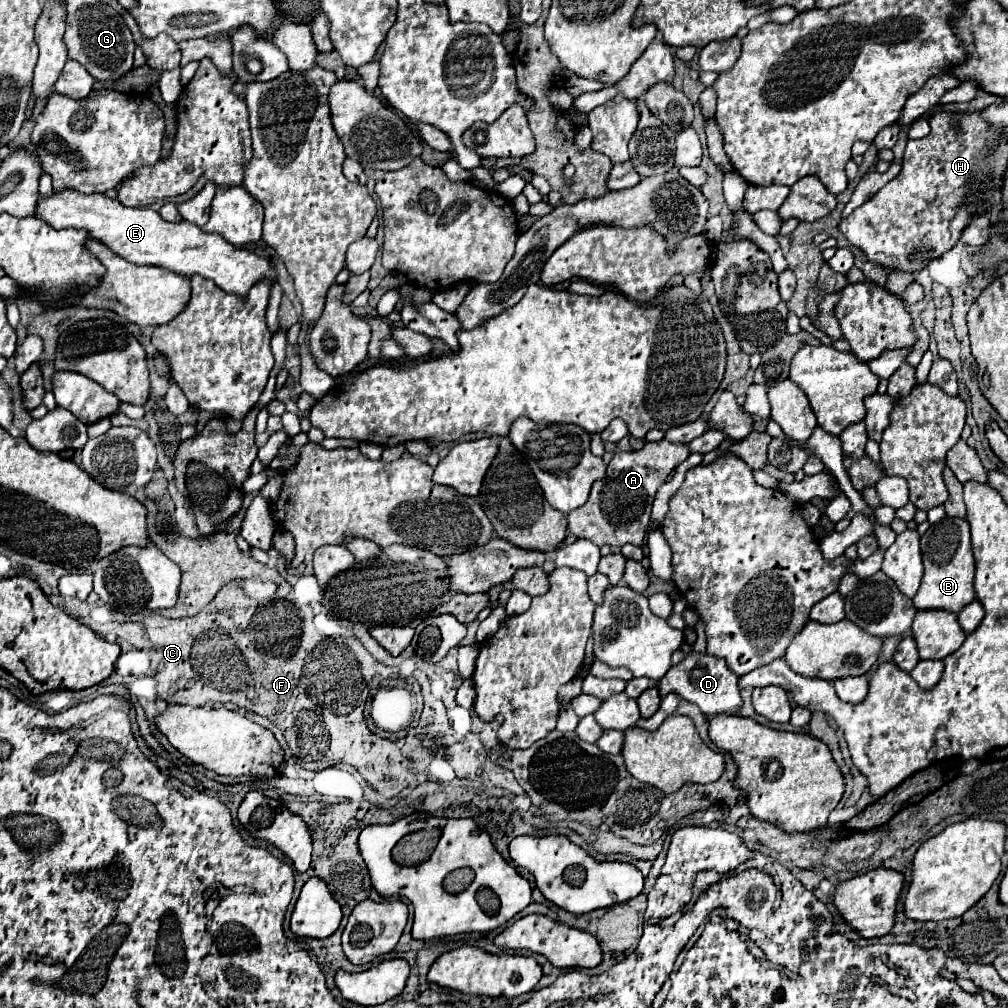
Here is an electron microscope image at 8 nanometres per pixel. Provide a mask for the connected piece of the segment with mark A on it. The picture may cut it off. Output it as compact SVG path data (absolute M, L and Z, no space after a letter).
M669 440L647 442L637 452L615 452L607 466L607 478L593 484L589 500L567 514L569 534L577 538L591 540L597 546L609 544L621 548L623 544L643 546L645 530L651 520L651 504L657 488L667 480L667 476L689 456L689 446Z

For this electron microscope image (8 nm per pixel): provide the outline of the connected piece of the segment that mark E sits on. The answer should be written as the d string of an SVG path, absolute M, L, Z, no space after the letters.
M63 190L59 194L41 198L35 216L39 216L41 220L47 220L47 224L51 224L53 228L59 228L59 230L63 230L63 228L87 228L93 238L99 238L103 244L111 246L113 252L117 252L119 256L123 256L129 262L161 266L165 270L177 272L179 276L195 276L197 274L197 276L213 280L221 290L225 290L229 294L235 294L235 296L239 296L243 300L247 298L251 286L261 282L263 278L267 278L269 284L277 282L277 272L273 270L273 266L271 266L271 262L267 258L263 258L263 256L259 256L255 252L249 252L245 248L233 246L219 234L207 234L199 226L195 226L195 224L191 224L187 220L181 220L181 222L173 224L173 222L163 220L151 208L127 208L119 200L107 198L105 194L89 194L87 196L87 194L79 194L75 190Z

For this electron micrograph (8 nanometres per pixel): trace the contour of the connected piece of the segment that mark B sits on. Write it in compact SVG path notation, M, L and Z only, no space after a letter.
M945 516L921 536L921 554L925 564L925 576L913 604L917 610L947 610L959 614L961 608L975 600L973 578L975 578L975 558L971 550L969 524L963 518Z

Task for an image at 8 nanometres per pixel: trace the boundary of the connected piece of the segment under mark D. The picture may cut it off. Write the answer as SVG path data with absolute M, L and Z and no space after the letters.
M691 652L689 656L685 656L685 660L681 664L671 666L667 676L659 682L659 692L661 692L661 696L675 692L679 698L697 704L701 708L701 712L709 718L717 716L717 714L739 714L739 710L743 706L739 676L729 670L725 660L719 660L711 654Z

